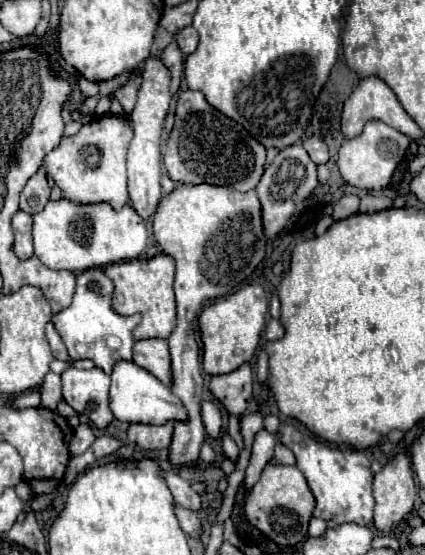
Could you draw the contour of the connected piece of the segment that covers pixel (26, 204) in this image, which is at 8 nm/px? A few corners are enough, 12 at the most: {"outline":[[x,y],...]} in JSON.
{"outline":[[44,170],[28,180],[20,194],[20,210],[42,212],[50,202]]}

